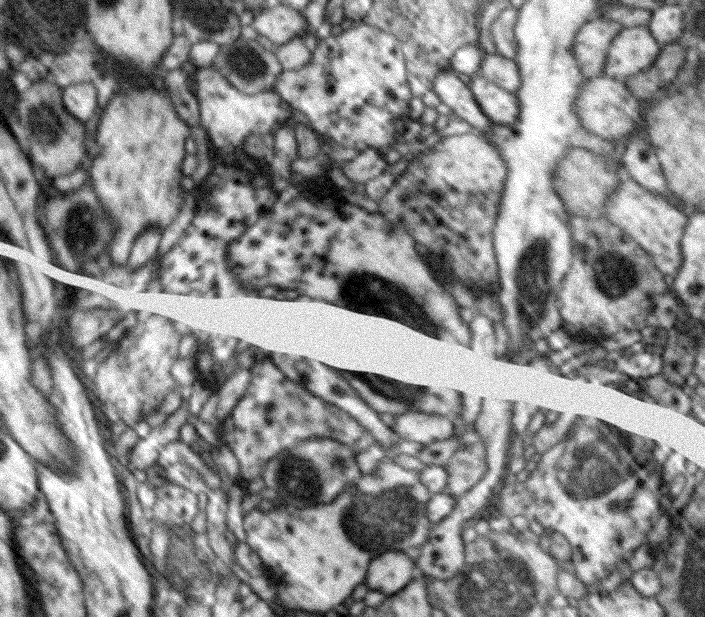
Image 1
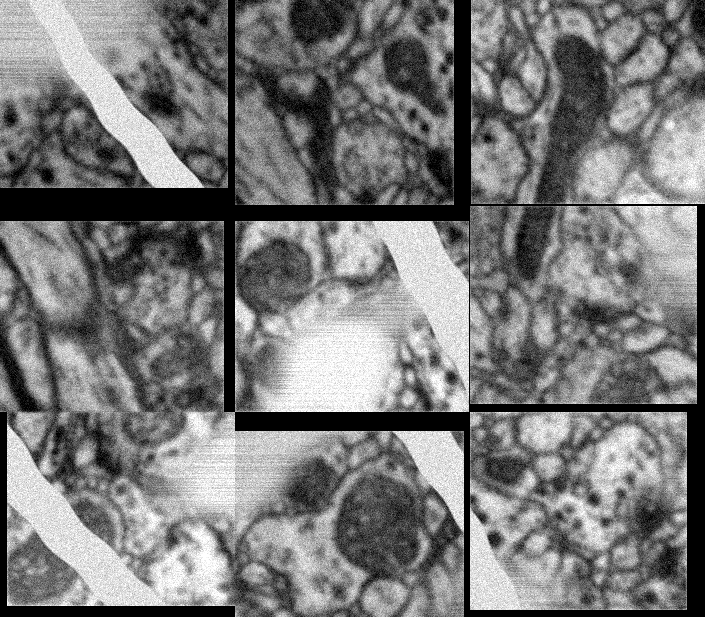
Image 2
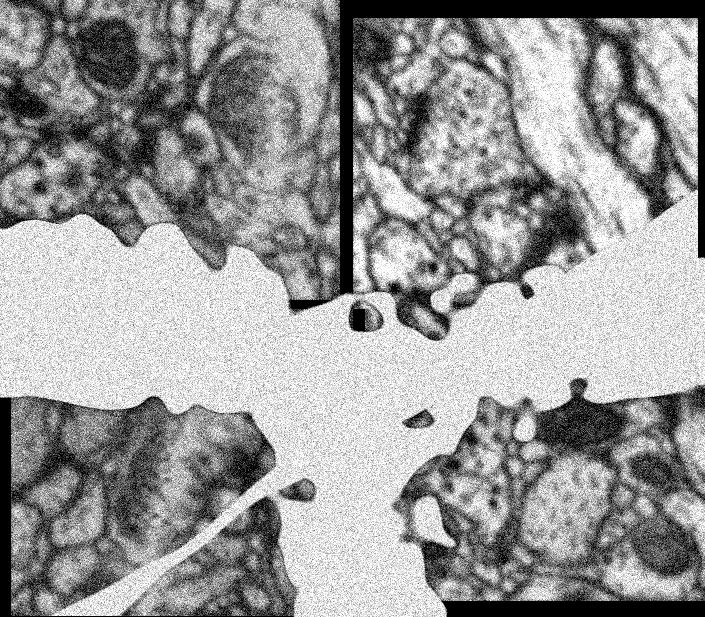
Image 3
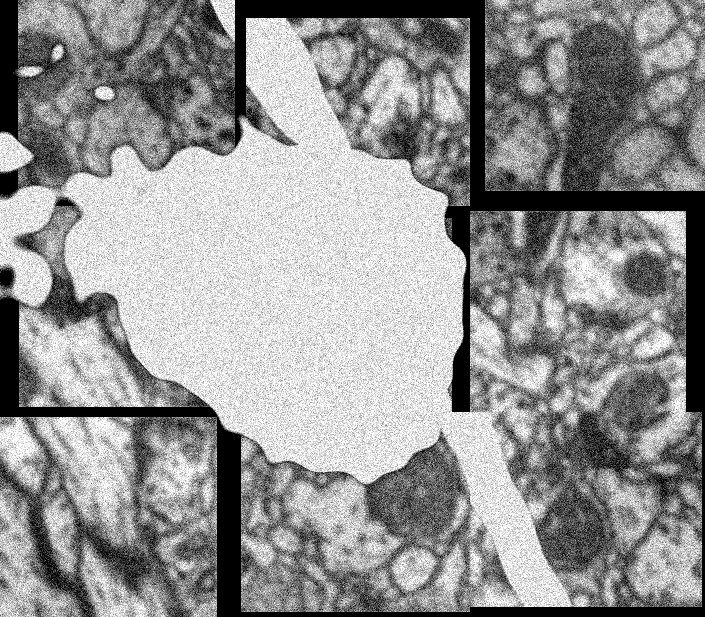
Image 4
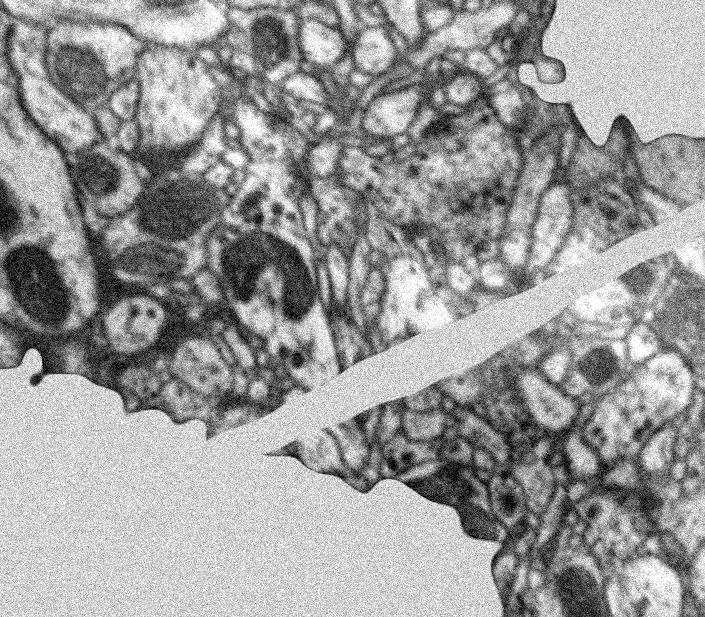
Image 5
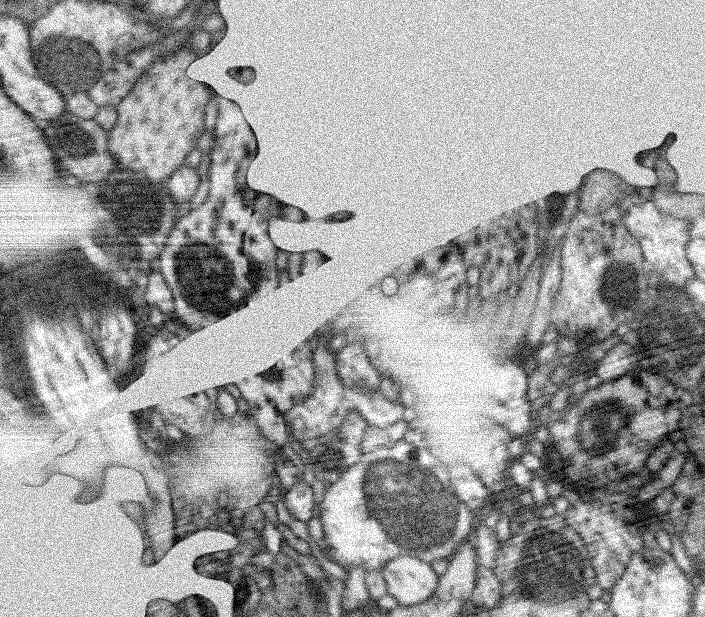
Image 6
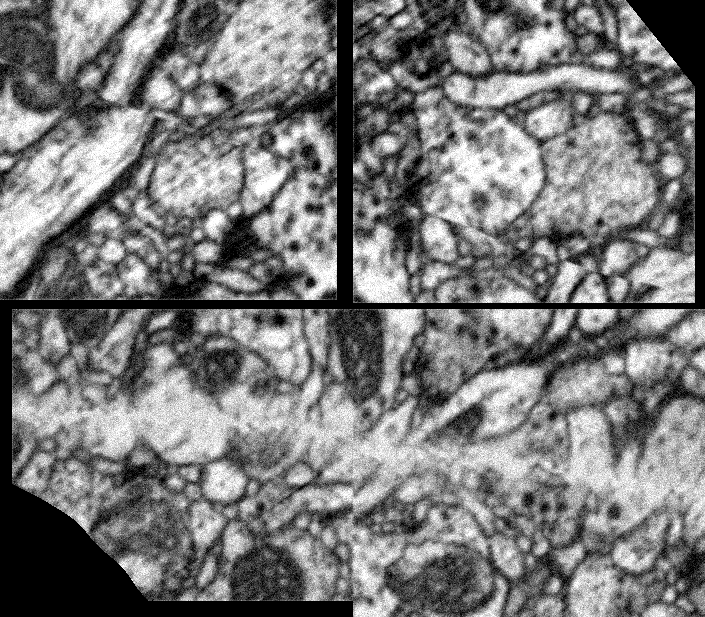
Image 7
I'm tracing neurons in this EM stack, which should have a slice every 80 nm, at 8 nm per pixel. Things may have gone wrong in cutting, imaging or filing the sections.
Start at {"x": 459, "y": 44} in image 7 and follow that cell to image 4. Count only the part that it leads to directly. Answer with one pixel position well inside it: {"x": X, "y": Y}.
{"x": 335, "y": 59}

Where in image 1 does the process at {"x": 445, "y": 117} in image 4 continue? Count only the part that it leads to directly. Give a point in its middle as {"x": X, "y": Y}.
{"x": 453, "y": 92}

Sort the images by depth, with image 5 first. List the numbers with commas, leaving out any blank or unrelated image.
5, 3, 6, 4, 2, 1, 7

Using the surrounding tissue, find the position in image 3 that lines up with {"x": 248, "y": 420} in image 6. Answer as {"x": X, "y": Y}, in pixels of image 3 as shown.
{"x": 443, "y": 237}

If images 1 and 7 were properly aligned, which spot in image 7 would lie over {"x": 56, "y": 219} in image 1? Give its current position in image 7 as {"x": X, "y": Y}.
{"x": 196, "y": 0}

